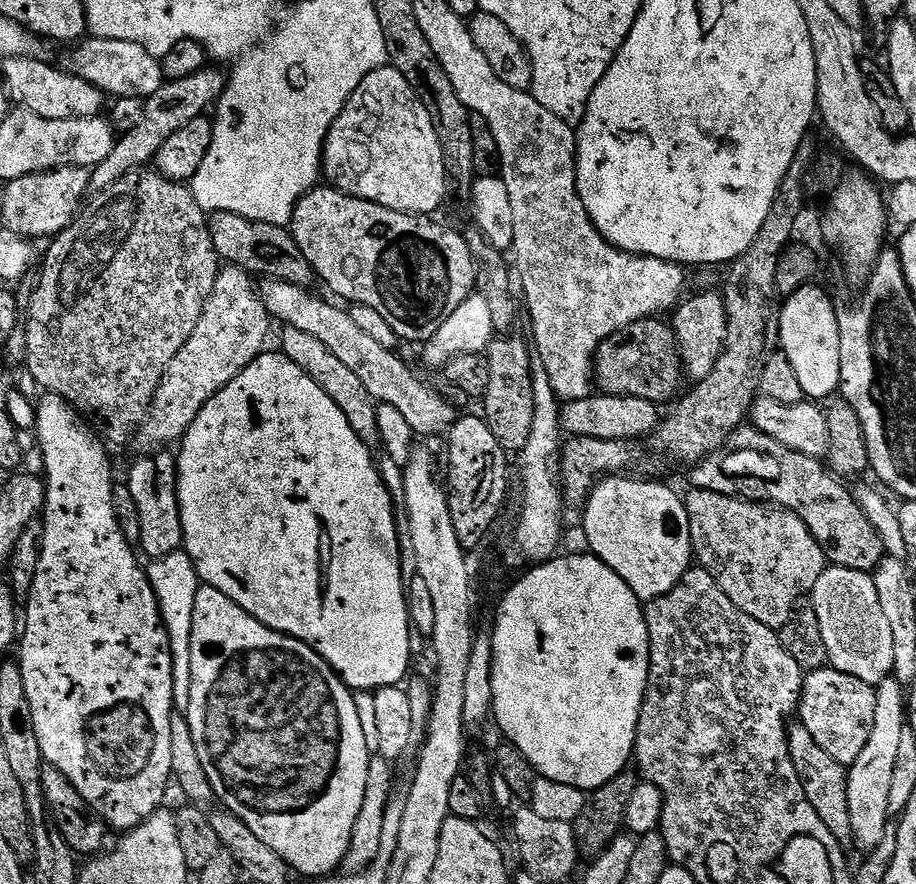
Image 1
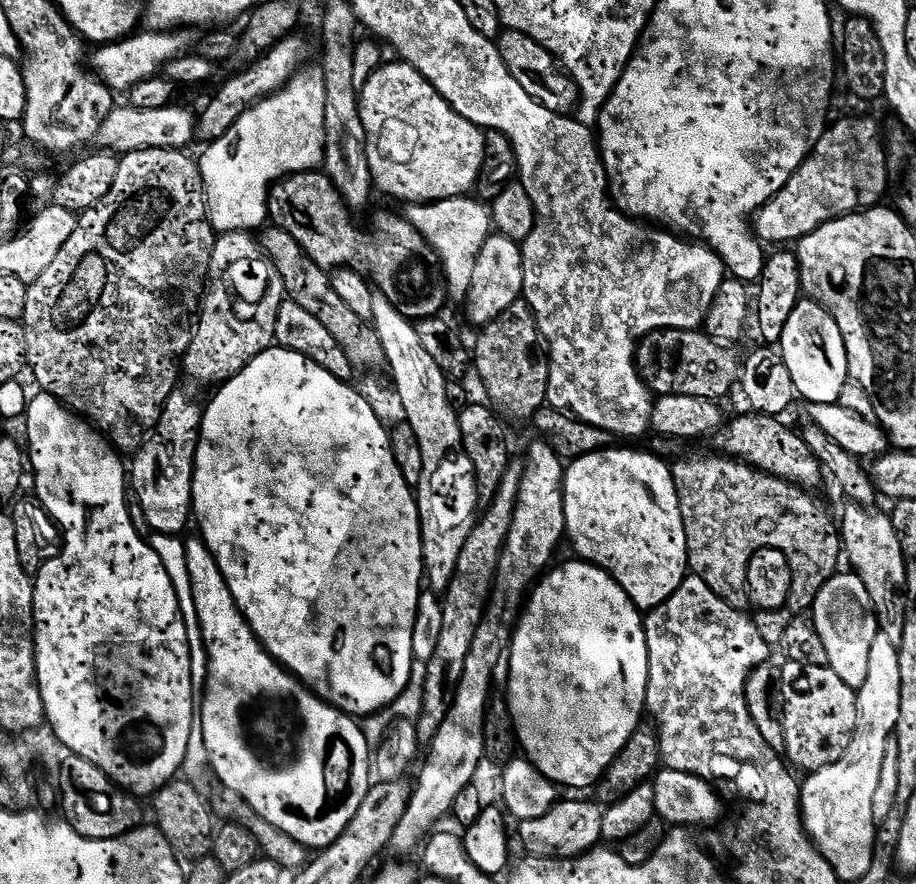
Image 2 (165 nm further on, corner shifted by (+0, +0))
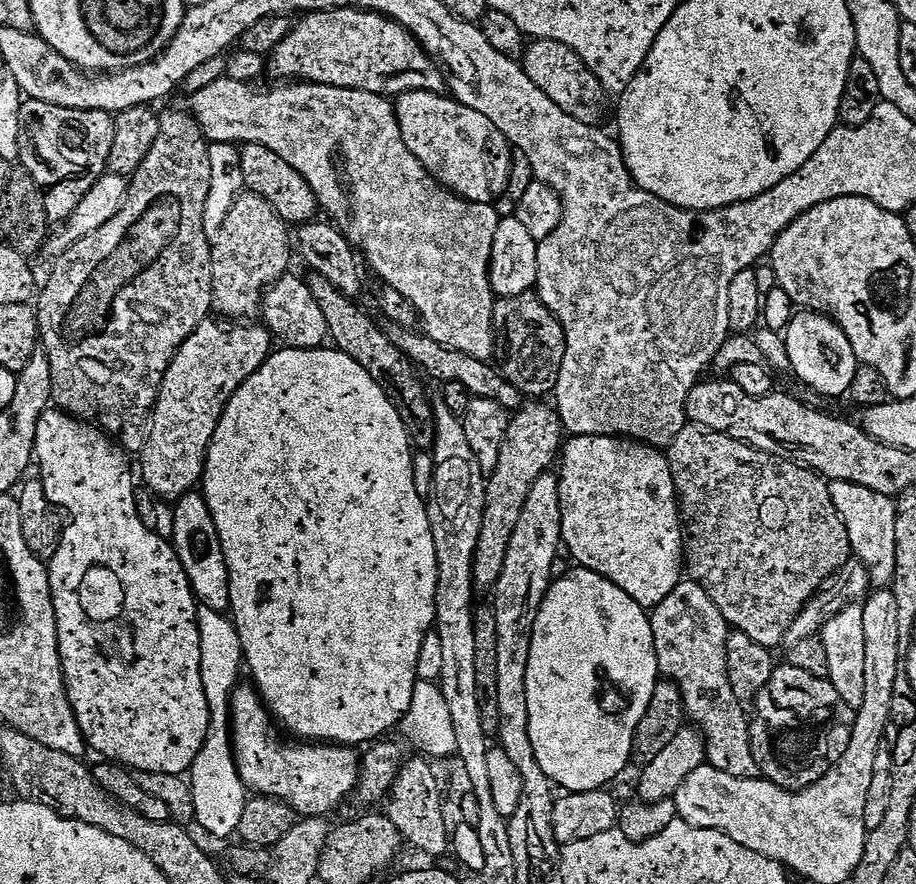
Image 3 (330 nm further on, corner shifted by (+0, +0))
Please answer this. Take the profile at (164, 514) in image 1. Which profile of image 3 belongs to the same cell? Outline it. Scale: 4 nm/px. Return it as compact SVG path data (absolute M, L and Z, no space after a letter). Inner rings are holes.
M206 319L174 354L162 378L156 406L152 409L148 441L138 456L138 472L144 475L143 487L161 501L181 500L203 481L204 460L208 457L208 447L224 407L272 355L272 333L259 323L252 323L256 322Z

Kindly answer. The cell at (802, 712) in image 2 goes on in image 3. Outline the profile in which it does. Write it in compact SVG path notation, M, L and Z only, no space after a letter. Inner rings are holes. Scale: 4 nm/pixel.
M787 662L781 663L781 668L780 665L773 667L772 680L766 688L772 691L772 704L780 713L770 713L760 736L758 732L756 765L760 767L760 776L789 792L809 788L838 763L842 754L846 754L846 746L850 746L850 734L856 721L855 711L844 701L842 694L834 690L831 680L806 674L806 670L798 670L798 666L790 666Z

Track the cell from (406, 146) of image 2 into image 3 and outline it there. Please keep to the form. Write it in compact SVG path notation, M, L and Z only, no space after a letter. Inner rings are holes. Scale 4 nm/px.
M407 92L399 96L394 107L402 132L402 142L406 144L410 154L418 158L424 169L449 192L475 204L492 204L502 194L502 190L506 190L502 168L496 165L496 160L488 149L488 143L497 139L498 133L486 114L478 114L478 110L470 110L470 106L459 104L451 95L438 92Z

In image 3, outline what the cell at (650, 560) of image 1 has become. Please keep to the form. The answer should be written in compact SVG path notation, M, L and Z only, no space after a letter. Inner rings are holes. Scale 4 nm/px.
M574 436L563 445L558 475L560 477L560 505L562 506L562 544L566 552L576 559L575 563L579 567L589 568L591 572L597 572L602 578L614 582L614 586L626 590L626 594L630 594L630 598L634 598L634 602L641 604L644 609L651 610L658 607L680 585L682 565L685 563L682 521L667 455L655 447L618 436Z

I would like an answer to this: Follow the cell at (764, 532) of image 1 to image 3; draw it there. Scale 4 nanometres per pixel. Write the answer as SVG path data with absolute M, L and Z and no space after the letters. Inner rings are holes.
M695 426L684 427L668 445L666 455L670 474L674 478L676 499L682 521L687 575L704 587L706 594L714 602L714 606L718 606L718 610L722 610L726 622L735 631L754 638L754 642L758 642L762 646L773 650L779 649L778 646L781 647L784 644L786 634L790 630L790 626L794 626L798 614L809 607L808 599L819 593L826 578L830 578L842 565L853 559L848 531L830 498L829 481L825 480L819 472L812 471L811 468L805 468L791 460L783 460L780 456L771 456L769 452L751 448L749 444L743 444L729 436L723 436L721 432L706 432Z

